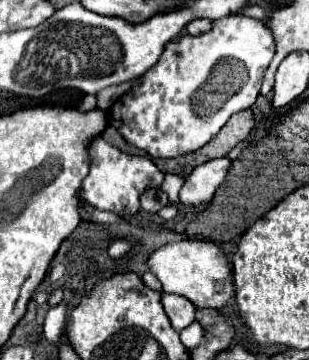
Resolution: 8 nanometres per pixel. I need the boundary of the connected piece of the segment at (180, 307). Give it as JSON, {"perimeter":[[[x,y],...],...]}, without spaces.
{"perimeter":[[[162,294],[162,306],[174,326],[174,330],[182,330],[188,324],[194,322],[194,314],[196,314],[196,306],[184,298],[184,296],[176,296],[176,294]]]}

